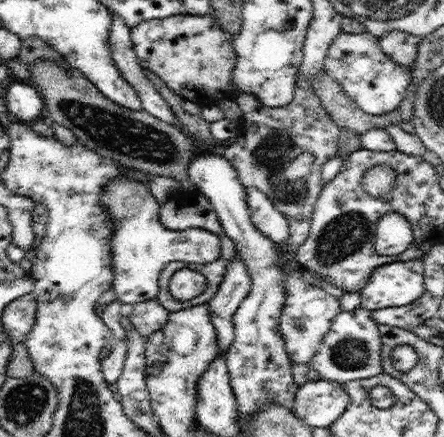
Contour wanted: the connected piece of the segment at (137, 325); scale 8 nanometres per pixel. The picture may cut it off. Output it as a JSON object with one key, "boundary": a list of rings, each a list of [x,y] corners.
{"boundary":[[[157,297],[133,305],[133,310],[128,316],[134,328],[145,338],[153,336],[155,332],[165,326],[169,311],[161,306]]]}

